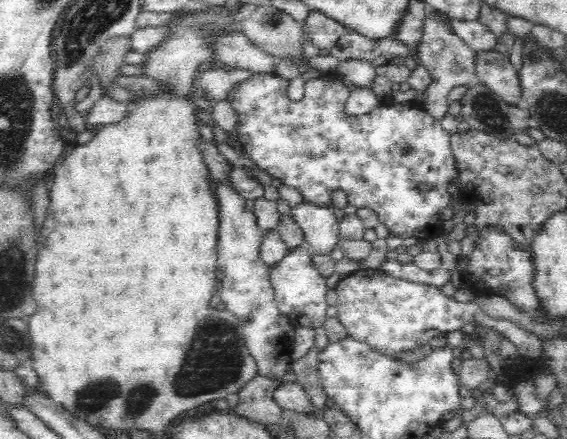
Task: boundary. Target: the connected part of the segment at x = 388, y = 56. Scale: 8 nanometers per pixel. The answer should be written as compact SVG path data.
M356 31L347 32L340 37L338 60L358 59L370 61L376 66L403 65L408 56L416 57L416 48L395 41L392 37L372 40Z

